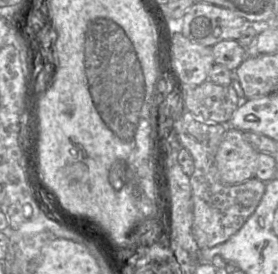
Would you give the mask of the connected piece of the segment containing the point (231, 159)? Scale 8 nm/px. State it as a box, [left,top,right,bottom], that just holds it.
[215,127,258,185]

